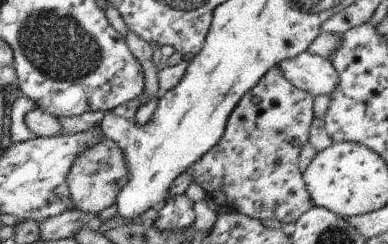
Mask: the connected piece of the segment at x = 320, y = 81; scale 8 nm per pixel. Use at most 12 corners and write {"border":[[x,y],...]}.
{"border":[[308,51],[279,67],[296,88],[330,96],[333,62]]}

